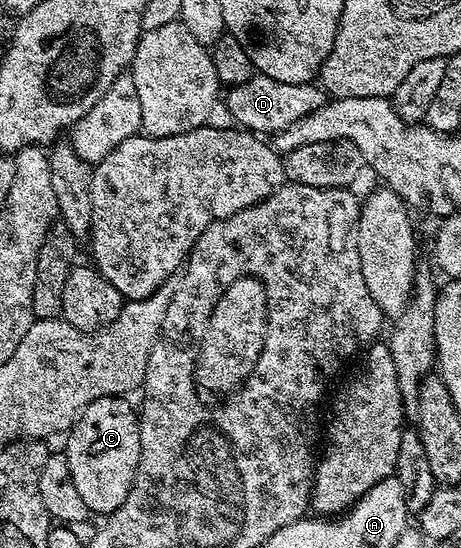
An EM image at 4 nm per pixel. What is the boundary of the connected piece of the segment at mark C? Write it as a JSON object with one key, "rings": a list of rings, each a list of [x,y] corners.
{"rings":[[[124,395],[94,399],[90,407],[81,411],[66,437],[70,476],[92,515],[113,513],[126,503],[126,495],[130,495],[140,454],[140,419],[133,402],[131,405],[128,400]]]}

